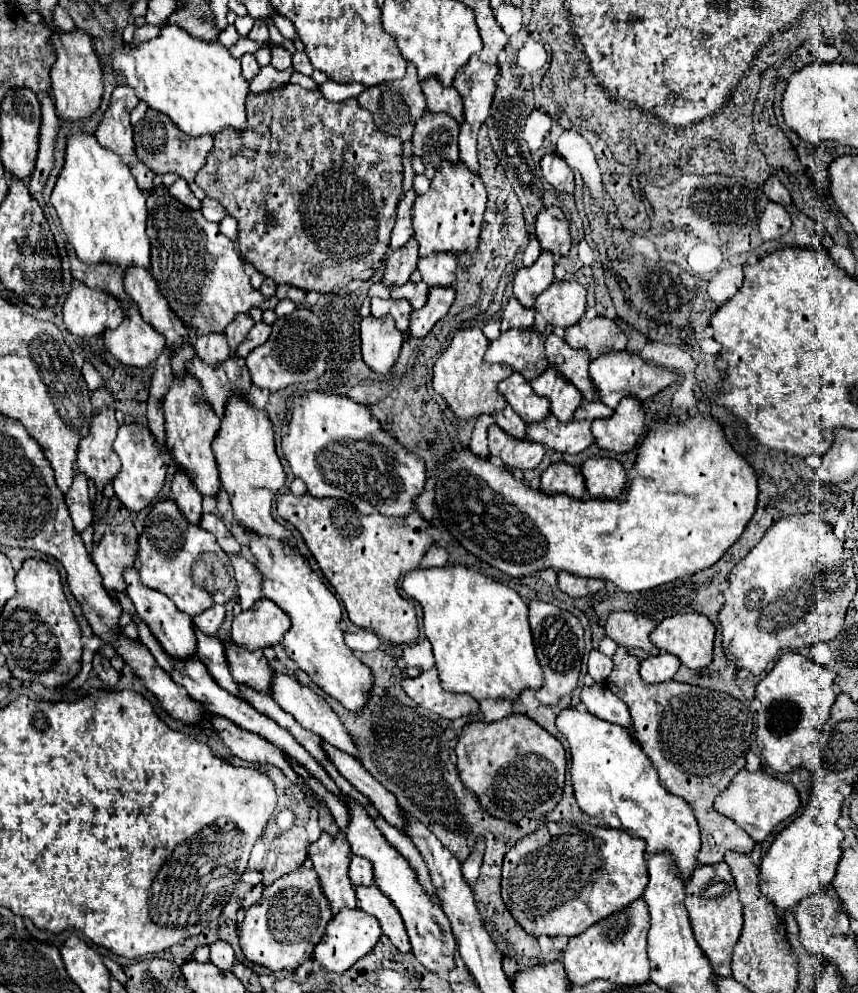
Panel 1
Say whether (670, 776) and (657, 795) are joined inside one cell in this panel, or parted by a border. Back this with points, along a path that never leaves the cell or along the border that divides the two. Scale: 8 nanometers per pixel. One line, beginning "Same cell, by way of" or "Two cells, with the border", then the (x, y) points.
Two cells, with the border (635, 738), (641, 745), (641, 750), (645, 752), (653, 763), (663, 786), (671, 794), (680, 796), (689, 804), (700, 830)

